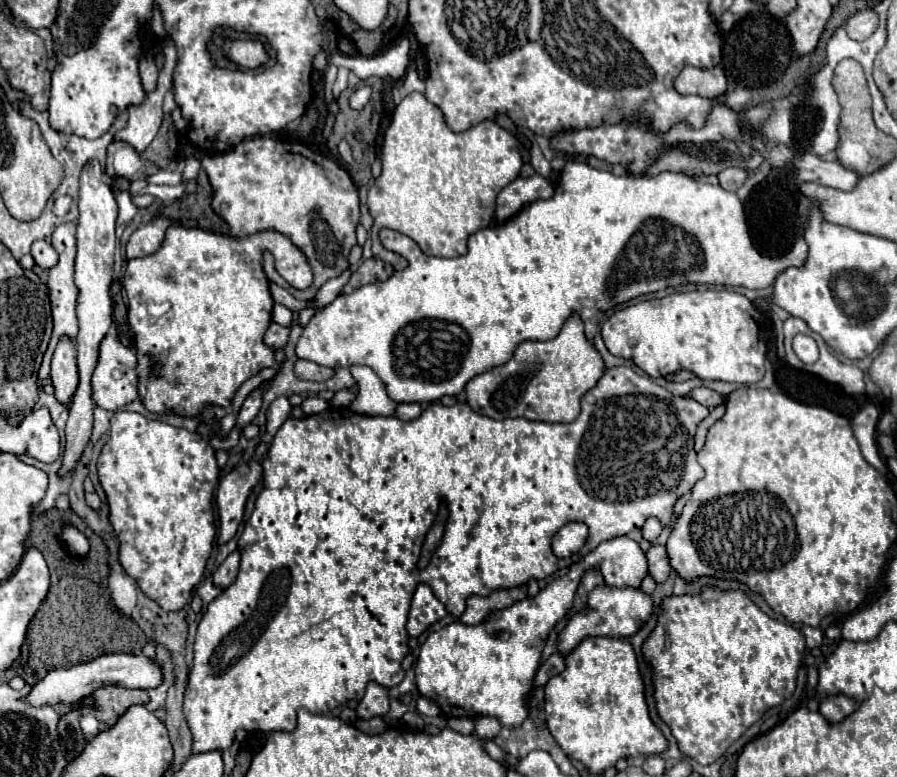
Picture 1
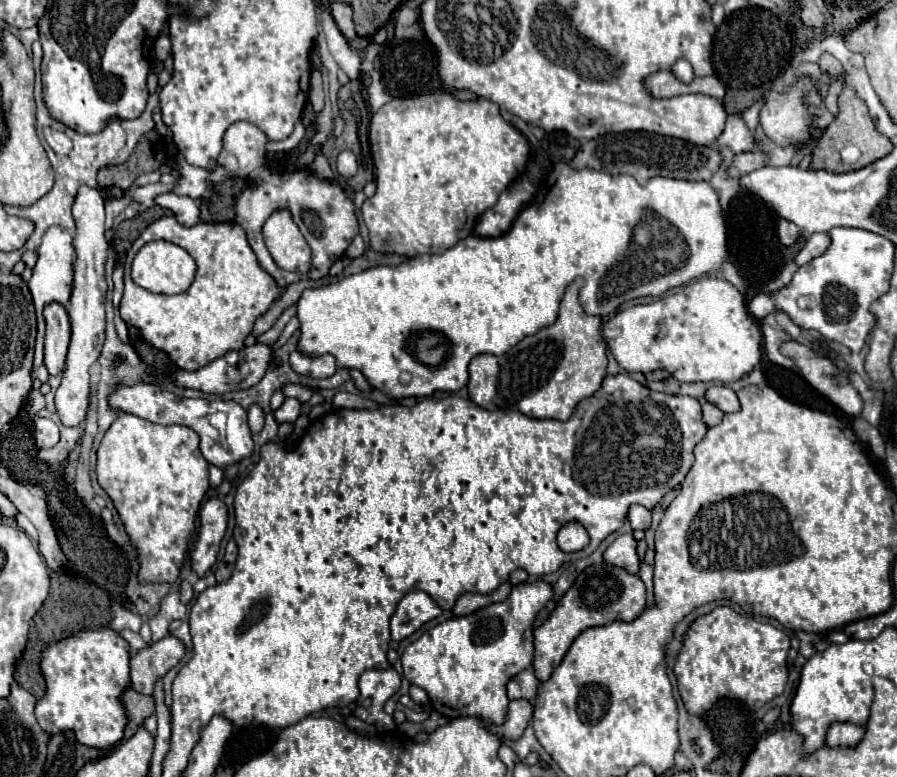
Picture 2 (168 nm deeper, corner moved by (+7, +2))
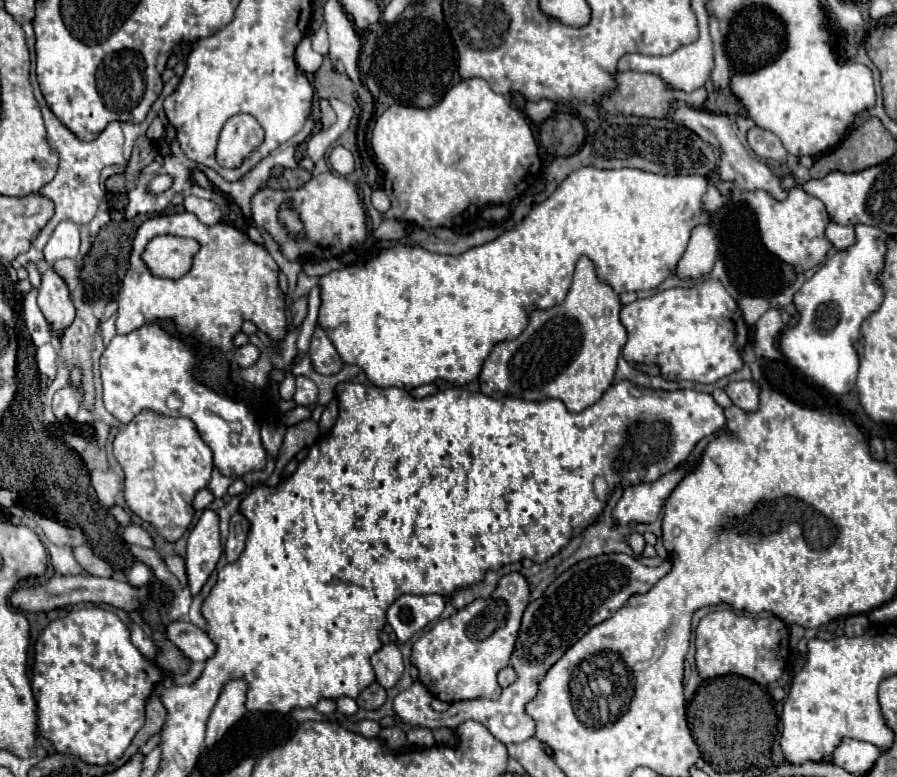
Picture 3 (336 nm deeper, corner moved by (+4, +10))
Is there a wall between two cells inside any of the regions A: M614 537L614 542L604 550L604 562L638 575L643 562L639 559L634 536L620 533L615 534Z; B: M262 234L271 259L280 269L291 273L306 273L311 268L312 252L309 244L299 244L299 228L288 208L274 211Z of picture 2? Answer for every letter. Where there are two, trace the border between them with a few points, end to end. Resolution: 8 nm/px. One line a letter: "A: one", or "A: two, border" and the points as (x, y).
A: one
B: one

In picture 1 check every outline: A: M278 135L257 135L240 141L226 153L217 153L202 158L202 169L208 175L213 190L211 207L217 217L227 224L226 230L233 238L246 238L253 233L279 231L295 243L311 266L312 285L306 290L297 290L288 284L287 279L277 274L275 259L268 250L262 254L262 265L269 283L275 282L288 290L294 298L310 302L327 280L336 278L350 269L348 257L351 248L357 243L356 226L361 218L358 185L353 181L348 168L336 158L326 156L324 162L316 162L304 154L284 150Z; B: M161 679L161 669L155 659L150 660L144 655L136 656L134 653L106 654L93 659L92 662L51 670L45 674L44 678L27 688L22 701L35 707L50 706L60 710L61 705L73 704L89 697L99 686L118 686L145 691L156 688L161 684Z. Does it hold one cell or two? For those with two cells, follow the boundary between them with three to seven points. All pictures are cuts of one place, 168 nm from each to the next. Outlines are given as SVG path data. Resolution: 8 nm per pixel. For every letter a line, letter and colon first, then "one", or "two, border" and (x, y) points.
A: one
B: one

